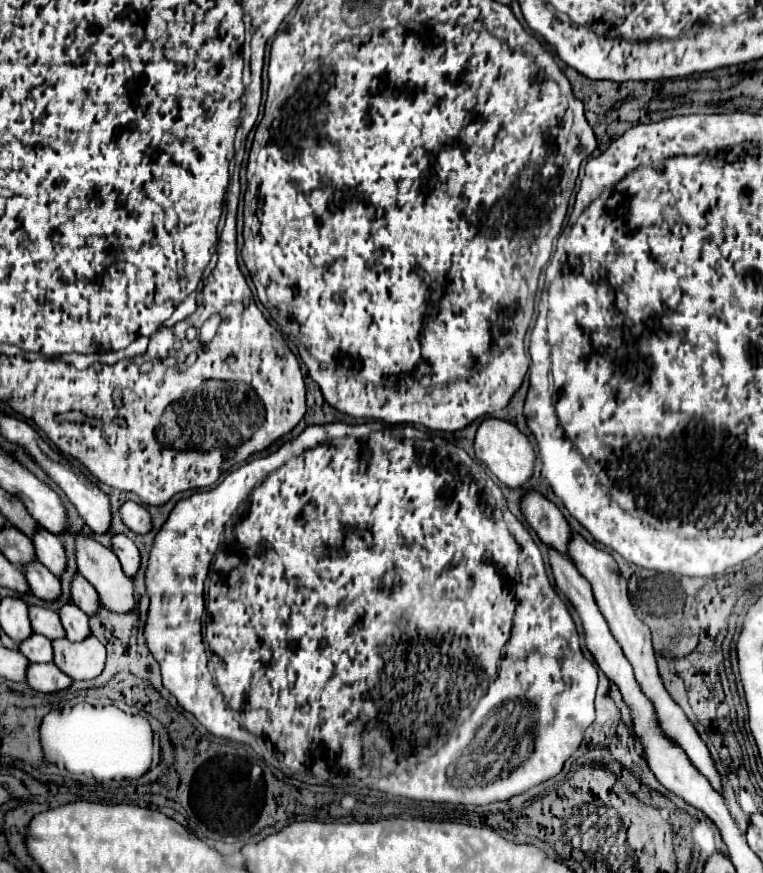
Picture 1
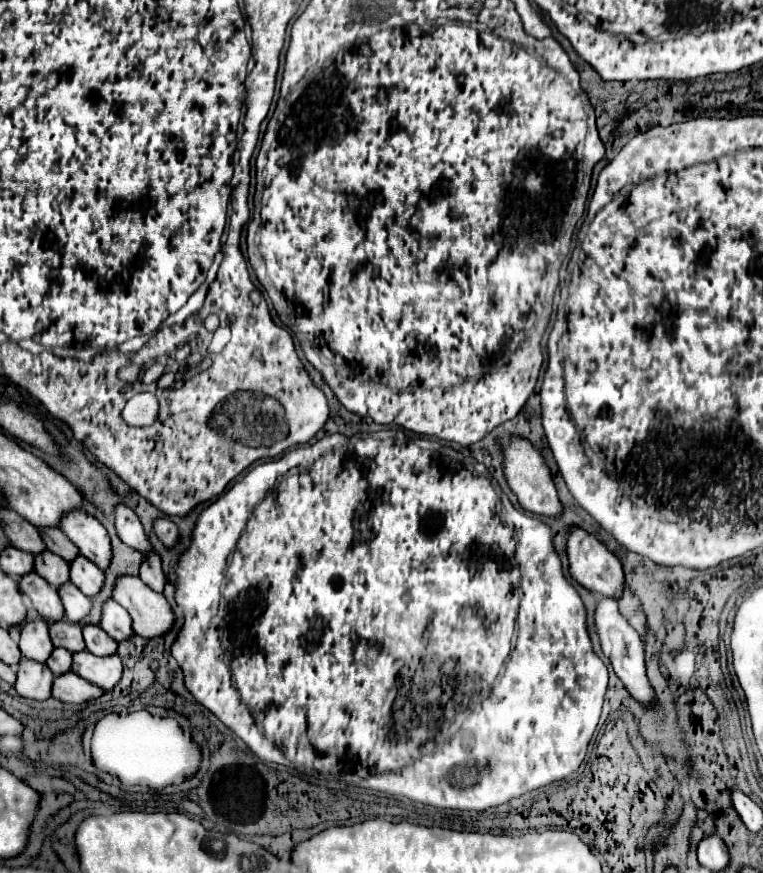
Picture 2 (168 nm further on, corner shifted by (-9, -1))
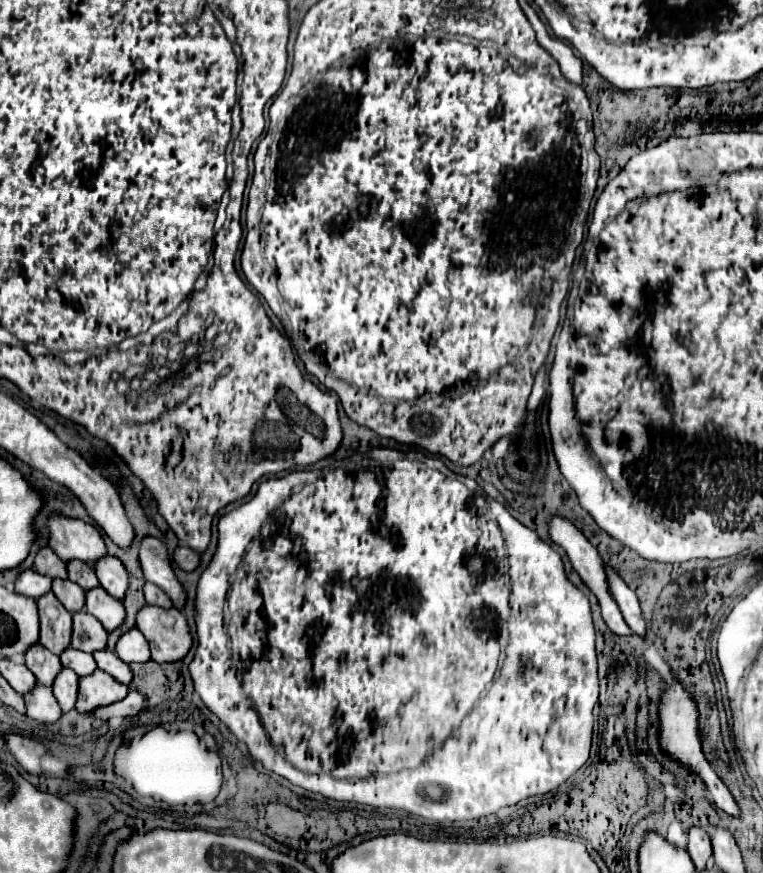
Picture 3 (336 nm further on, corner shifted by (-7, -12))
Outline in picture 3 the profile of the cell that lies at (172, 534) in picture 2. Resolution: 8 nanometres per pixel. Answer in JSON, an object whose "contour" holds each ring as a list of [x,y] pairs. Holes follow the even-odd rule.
{"contour":[[[177,546],[175,552],[173,552],[173,560],[177,562],[177,566],[181,570],[195,570],[199,566],[199,554],[191,548],[185,548],[185,546]]]}

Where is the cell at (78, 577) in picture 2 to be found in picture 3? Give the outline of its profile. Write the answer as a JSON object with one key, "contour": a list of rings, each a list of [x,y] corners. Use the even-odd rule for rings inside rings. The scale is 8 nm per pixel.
{"contour":[[[101,586],[85,590],[85,610],[93,614],[107,632],[115,630],[125,618],[123,602],[109,596]]]}

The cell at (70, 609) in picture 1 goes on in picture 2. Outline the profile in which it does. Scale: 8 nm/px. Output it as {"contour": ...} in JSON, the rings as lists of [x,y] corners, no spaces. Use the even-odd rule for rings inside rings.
{"contour":[[[87,625],[83,629],[83,637],[85,637],[85,643],[87,643],[87,651],[91,651],[93,655],[107,657],[107,655],[115,655],[117,653],[117,641],[111,639],[97,625]]]}

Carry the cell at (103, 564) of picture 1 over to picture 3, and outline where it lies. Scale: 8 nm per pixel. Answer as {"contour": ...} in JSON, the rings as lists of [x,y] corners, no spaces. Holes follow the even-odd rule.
{"contour":[[[145,604],[139,608],[135,624],[149,642],[151,658],[155,662],[181,660],[193,644],[187,620],[177,608],[165,610]]]}

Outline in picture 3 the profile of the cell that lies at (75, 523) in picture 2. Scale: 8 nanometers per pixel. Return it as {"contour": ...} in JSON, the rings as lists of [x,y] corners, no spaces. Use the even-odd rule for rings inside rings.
{"contour":[[[103,556],[103,558],[99,558],[95,564],[93,564],[93,568],[95,568],[95,576],[97,576],[97,580],[99,580],[99,584],[111,594],[111,596],[115,596],[115,598],[123,598],[123,594],[125,594],[125,590],[127,590],[127,584],[129,584],[129,576],[127,576],[127,570],[125,570],[125,566],[121,564],[121,560],[119,558],[115,558],[115,556]]]}

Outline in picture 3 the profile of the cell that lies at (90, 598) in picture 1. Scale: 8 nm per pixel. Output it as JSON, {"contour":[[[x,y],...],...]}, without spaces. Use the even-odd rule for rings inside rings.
{"contour":[[[139,628],[127,630],[115,644],[115,652],[121,660],[129,662],[145,662],[151,660],[149,654],[149,644],[145,644],[145,636],[141,634]]]}

